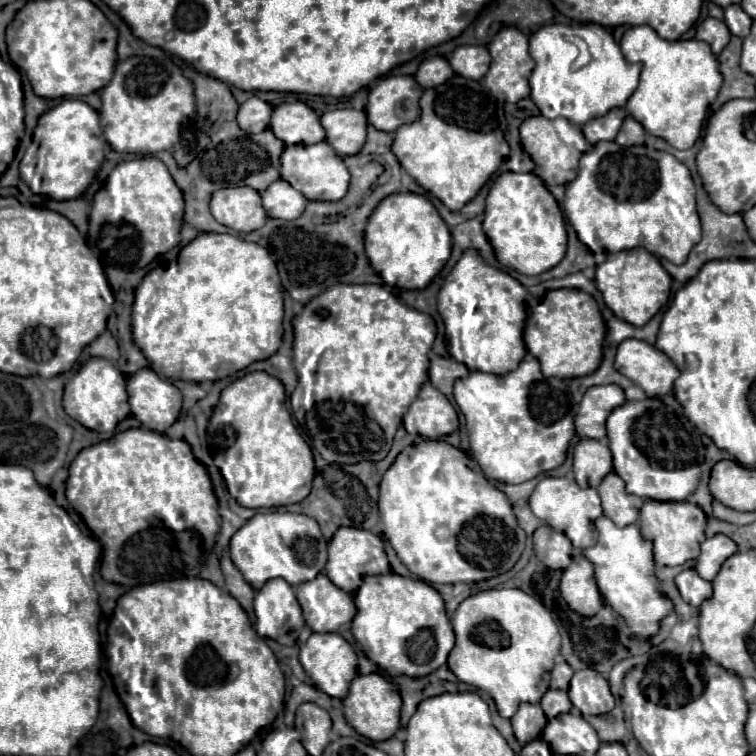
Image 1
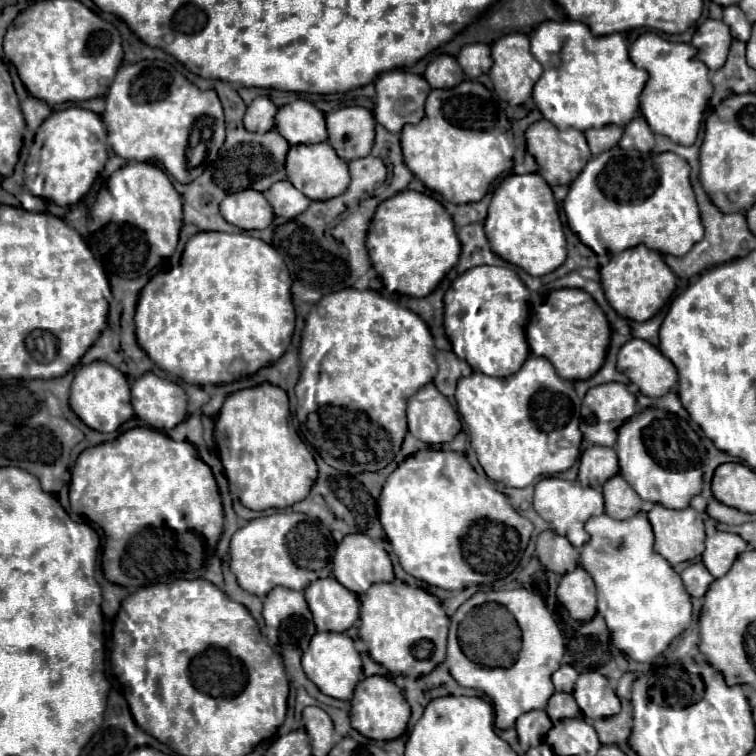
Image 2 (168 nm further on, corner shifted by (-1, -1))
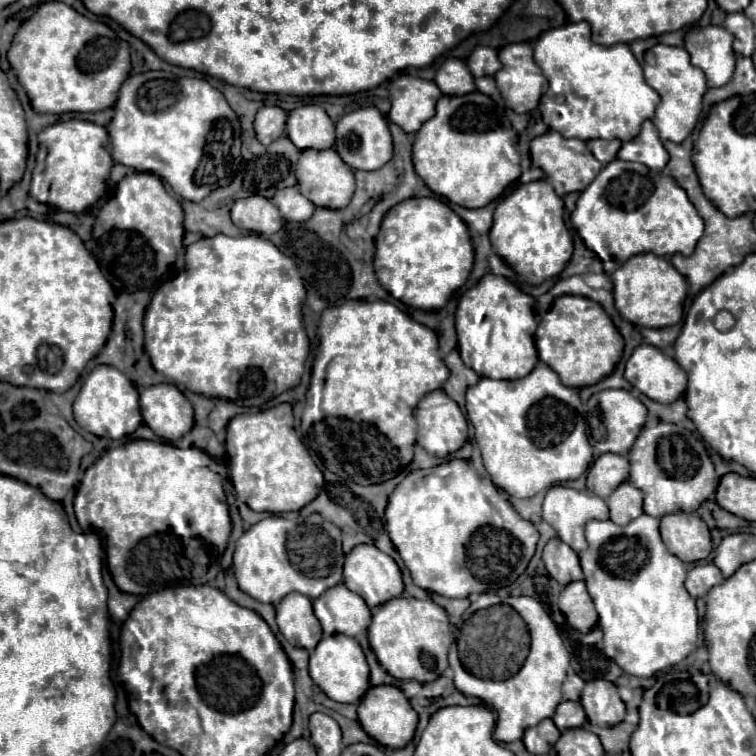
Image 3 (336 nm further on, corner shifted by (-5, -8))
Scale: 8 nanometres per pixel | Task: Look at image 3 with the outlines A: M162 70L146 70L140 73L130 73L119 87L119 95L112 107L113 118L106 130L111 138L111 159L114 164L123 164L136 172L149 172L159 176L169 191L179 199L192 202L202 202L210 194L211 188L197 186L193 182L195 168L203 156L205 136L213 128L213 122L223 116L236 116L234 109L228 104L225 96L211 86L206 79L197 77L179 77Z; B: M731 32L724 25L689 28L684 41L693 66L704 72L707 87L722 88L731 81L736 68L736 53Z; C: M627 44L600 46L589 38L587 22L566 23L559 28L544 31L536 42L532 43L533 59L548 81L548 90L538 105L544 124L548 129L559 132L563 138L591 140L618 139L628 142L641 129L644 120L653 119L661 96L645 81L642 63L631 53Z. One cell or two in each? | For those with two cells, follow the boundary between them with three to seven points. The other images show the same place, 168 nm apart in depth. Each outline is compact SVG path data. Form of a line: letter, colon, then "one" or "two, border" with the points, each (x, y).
A: one
B: one
C: one

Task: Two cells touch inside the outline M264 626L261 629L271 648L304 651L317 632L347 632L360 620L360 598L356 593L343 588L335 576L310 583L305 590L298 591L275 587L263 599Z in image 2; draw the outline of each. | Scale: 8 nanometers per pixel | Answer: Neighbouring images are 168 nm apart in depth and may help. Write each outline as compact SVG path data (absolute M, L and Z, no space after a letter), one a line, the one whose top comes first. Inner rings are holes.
M335 576L310 583L304 590L304 596L309 604L312 619L317 632L347 632L350 627L357 626L360 620L360 598L356 593L343 588Z
M283 586L275 587L263 599L262 615L265 623L261 632L271 648L279 649L279 651L307 650L311 639L317 633L304 590L298 591Z

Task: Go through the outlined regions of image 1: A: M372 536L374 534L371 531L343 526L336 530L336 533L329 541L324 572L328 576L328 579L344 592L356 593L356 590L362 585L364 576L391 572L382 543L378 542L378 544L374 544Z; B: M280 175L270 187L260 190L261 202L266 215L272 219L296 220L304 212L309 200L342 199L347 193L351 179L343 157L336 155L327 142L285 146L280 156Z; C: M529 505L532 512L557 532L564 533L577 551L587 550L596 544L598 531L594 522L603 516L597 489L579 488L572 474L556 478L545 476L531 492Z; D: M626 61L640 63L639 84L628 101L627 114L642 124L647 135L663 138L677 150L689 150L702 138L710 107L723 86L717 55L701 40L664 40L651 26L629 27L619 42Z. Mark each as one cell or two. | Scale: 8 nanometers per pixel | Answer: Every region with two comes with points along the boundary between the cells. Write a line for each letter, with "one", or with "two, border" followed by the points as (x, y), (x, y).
A: one
B: two, border (280, 179), (284, 179), (308, 200)
C: one
D: one

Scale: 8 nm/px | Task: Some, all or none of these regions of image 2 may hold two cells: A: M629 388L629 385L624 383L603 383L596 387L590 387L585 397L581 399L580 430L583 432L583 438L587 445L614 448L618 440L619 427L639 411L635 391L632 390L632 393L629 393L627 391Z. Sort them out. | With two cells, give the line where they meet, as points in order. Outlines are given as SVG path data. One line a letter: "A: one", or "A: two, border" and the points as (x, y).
A: one

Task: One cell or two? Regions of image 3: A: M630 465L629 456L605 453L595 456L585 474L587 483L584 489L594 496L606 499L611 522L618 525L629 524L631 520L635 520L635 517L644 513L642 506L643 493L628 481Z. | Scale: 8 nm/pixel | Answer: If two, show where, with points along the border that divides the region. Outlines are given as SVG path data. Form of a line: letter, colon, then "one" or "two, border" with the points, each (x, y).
A: two, border (627, 481), (623, 481), (605, 498)

